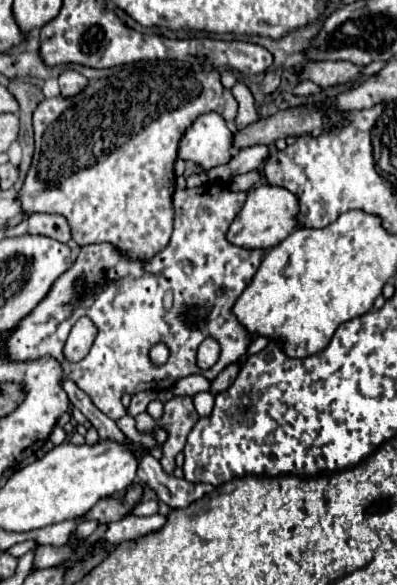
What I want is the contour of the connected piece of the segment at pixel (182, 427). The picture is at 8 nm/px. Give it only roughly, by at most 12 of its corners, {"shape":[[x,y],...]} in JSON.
{"shape":[[193,397],[167,401],[161,419],[139,413],[137,431],[167,429],[161,467],[171,475],[177,453],[199,421]]}

